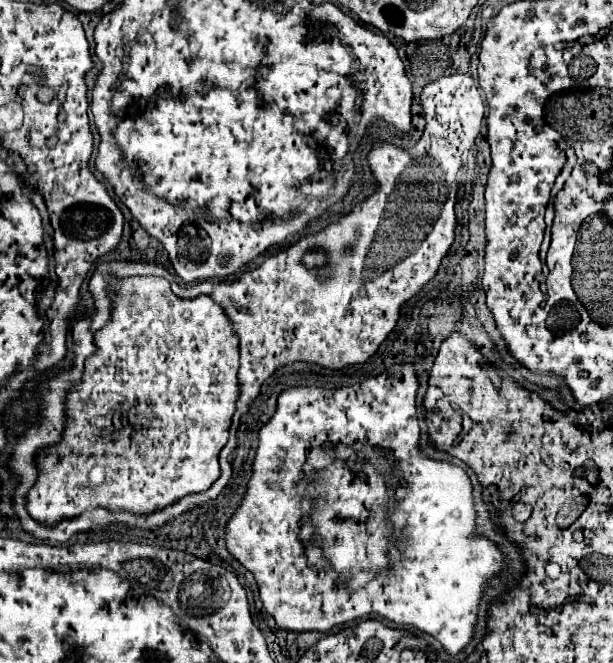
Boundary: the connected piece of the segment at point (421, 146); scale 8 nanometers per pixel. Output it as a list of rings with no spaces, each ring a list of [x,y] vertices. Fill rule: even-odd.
[[[454,74],[428,82],[421,93],[420,101],[426,121],[420,142],[412,150],[398,150],[392,144],[376,144],[372,148],[368,164],[376,172],[380,190],[366,202],[358,204],[346,218],[330,224],[318,234],[296,242],[286,252],[264,260],[264,264],[256,270],[244,272],[238,282],[222,282],[218,286],[210,282],[200,282],[186,284],[182,288],[182,282],[178,282],[176,278],[176,282],[172,284],[172,292],[180,298],[196,298],[200,294],[206,294],[216,300],[224,308],[240,340],[240,396],[236,400],[236,414],[244,414],[248,410],[248,404],[258,396],[262,382],[282,364],[308,360],[328,368],[342,368],[348,364],[366,362],[384,342],[384,338],[394,330],[400,306],[436,274],[446,250],[454,240],[454,204],[458,192],[456,172],[462,166],[464,152],[468,152],[468,148],[472,148],[480,136],[486,105],[482,90],[470,74]],[[424,222],[436,222],[432,224],[432,232],[428,232],[428,236],[424,236]],[[312,248],[320,248],[326,252],[328,262],[324,266],[306,268],[302,258]]]

